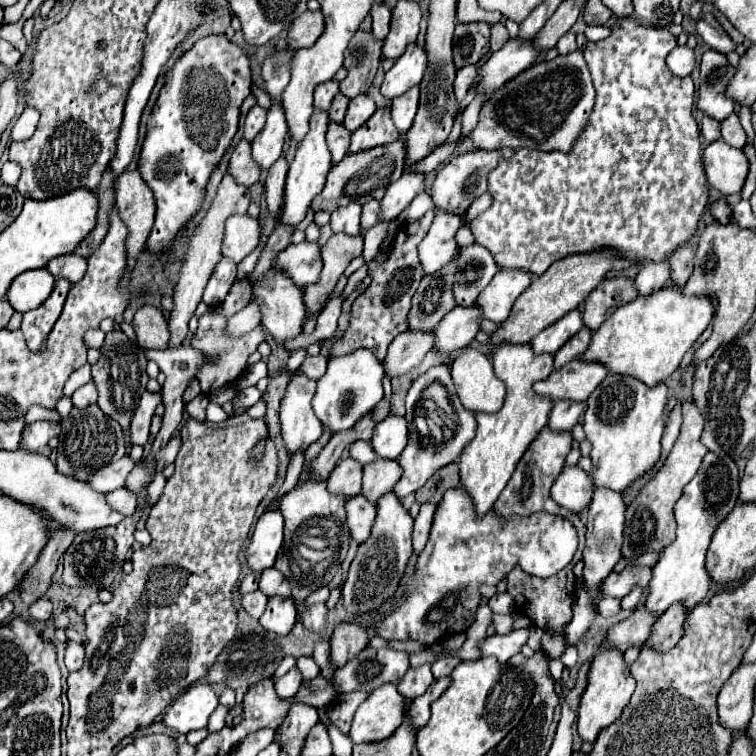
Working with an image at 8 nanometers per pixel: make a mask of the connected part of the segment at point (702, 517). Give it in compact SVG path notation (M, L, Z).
M706 453L696 477L684 487L682 497L674 505L676 515L676 539L660 553L658 563L652 569L650 593L646 597L646 607L654 613L664 613L672 603L682 601L688 609L698 605L710 585L710 575L706 573L706 551L712 539L716 525L734 509L738 501L738 467L730 457L716 457L714 453Z

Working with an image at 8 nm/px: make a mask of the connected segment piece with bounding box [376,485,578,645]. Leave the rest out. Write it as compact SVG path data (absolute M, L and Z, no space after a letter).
M462 485L448 489L436 507L430 539L418 557L408 597L396 611L376 623L378 635L396 641L418 639L432 645L444 637L464 633L476 621L482 585L496 585L516 563L530 575L552 577L572 561L576 547L576 529L560 515L502 517L490 509L478 517L474 501Z

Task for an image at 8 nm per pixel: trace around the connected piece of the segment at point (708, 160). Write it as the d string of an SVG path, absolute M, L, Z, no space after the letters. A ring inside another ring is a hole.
M724 139L710 143L702 153L708 183L722 195L738 193L748 175L748 161L742 149L730 147Z

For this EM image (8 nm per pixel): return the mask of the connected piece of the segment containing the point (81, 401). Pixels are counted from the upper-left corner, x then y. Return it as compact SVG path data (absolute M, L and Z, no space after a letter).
M86 383L86 385L82 385L82 387L72 395L72 403L74 403L74 407L78 407L78 409L86 409L88 405L94 405L94 403L96 403L96 397L98 397L96 387L94 387L92 383Z

